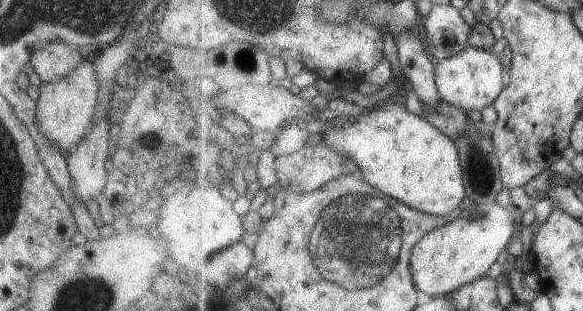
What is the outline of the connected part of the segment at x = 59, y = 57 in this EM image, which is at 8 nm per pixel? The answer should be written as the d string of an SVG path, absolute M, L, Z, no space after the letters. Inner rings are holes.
M50 41L31 52L29 64L40 83L53 83L64 78L83 61L85 52L60 41Z

